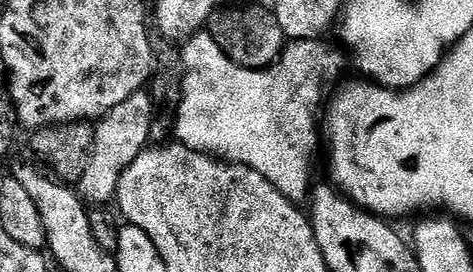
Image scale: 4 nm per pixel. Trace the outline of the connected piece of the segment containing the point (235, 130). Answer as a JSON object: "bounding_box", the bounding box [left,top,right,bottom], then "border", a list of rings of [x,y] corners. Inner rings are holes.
{"bounding_box":[175,33,344,204],"border":[[[198,33],[184,44],[180,62],[183,64],[183,90],[175,116],[176,138],[181,146],[255,169],[272,181],[279,193],[283,193],[291,202],[304,204],[304,199],[306,202],[311,195],[309,151],[317,147],[317,114],[320,113],[321,106],[322,111],[326,106],[327,96],[334,90],[333,83],[342,82],[344,57],[321,39],[299,39],[290,42],[270,67],[259,67],[254,71],[254,68],[239,65],[234,59],[227,57],[227,53],[217,47],[212,35]],[[252,75],[257,75],[257,87],[249,87]]]}

